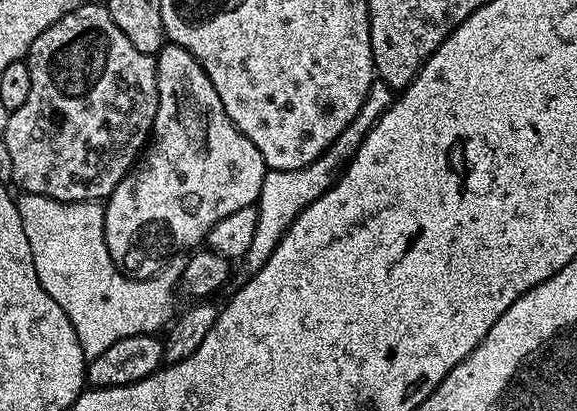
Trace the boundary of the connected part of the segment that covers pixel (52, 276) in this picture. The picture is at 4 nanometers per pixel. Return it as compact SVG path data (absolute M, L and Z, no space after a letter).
M20 194L17 199L21 213L21 229L25 229L25 237L29 237L29 249L33 253L33 265L37 269L37 277L65 309L65 317L69 317L69 325L77 333L77 341L81 341L84 359L97 357L97 353L105 353L113 341L121 341L121 337L134 335L154 335L162 332L172 322L176 314L174 295L177 287L172 283L151 283L148 279L133 279L123 274L119 266L109 257L109 249L103 240L103 209L104 204L66 203L40 195Z

